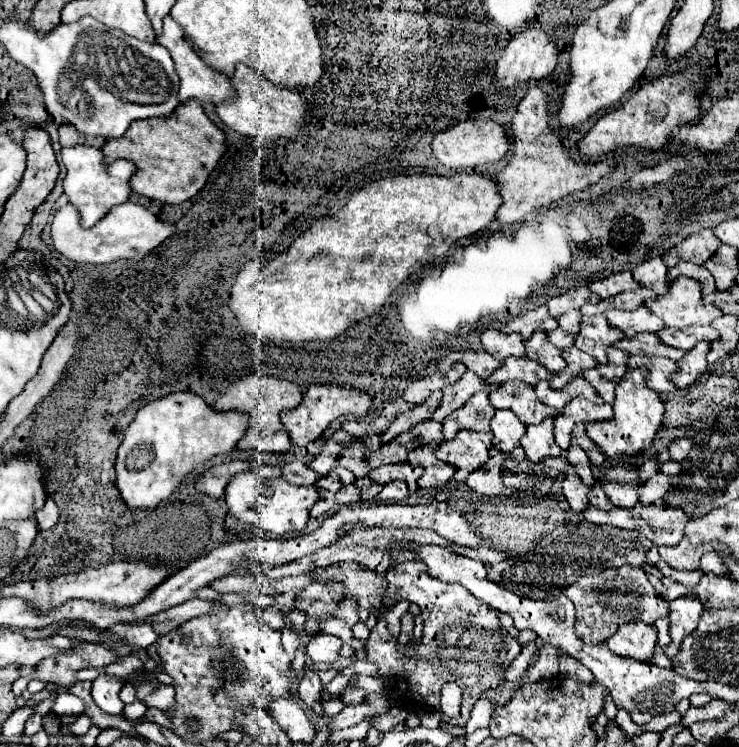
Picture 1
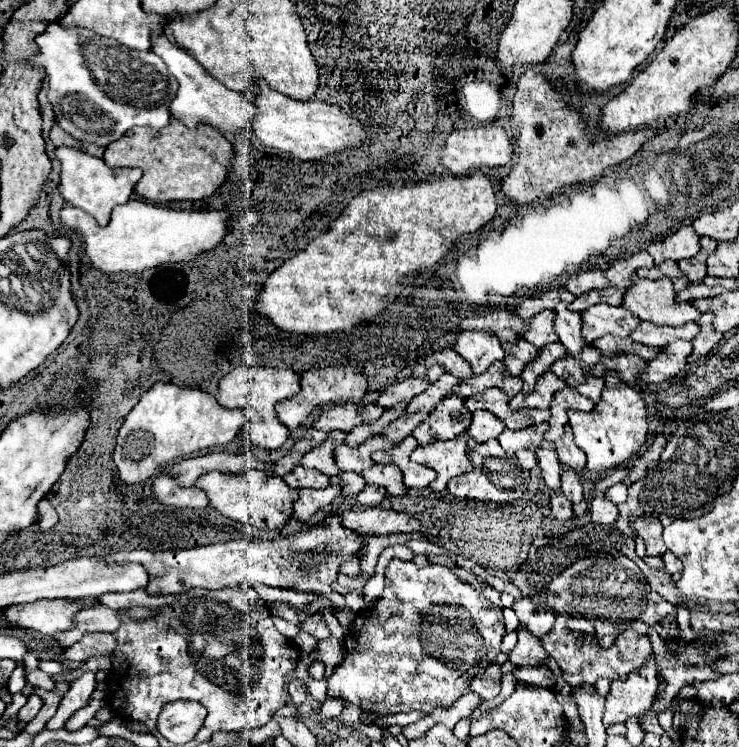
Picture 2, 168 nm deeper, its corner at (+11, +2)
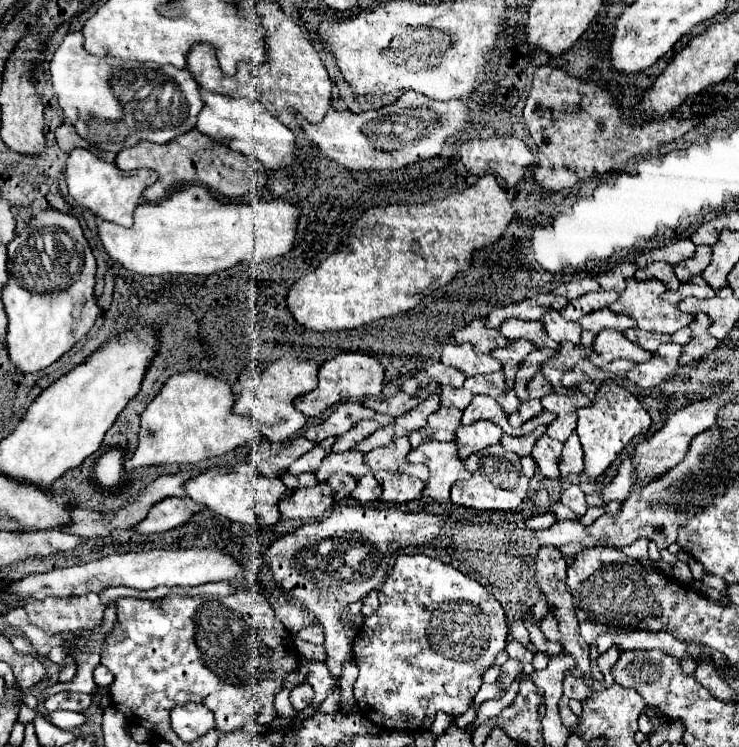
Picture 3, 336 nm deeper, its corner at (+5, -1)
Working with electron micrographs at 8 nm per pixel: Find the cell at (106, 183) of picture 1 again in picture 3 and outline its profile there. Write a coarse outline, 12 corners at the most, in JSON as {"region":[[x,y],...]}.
{"region":[[87,149],[67,157],[69,197],[133,225],[151,169],[119,171]]}

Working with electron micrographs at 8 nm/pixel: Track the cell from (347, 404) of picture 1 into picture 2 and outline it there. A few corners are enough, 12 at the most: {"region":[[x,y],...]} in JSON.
{"region":[[353,366],[303,372],[299,394],[275,410],[297,430],[325,400],[359,400],[367,376]]}

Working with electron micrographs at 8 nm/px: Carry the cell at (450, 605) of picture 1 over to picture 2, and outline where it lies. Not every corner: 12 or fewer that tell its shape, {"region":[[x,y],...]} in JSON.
{"region":[[393,558],[327,694],[431,714],[499,654],[503,614]]}

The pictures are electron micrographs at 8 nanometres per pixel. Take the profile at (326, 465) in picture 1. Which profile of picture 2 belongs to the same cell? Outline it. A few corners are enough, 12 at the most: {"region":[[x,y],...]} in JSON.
{"region":[[301,454],[286,455],[273,463],[272,470],[278,476],[291,472],[299,465]]}

